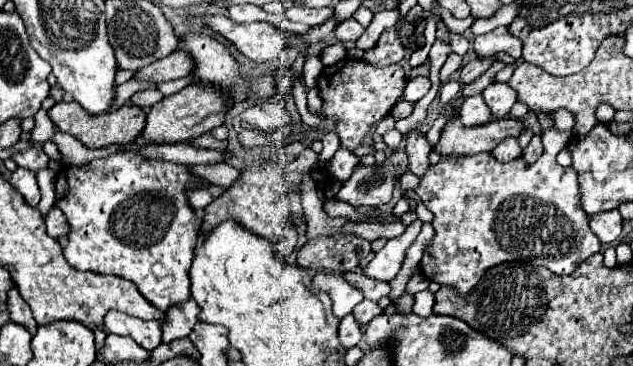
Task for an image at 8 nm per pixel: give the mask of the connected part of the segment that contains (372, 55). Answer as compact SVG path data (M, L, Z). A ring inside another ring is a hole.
M397 25L385 29L377 41L375 47L367 49L363 59L371 61L373 65L389 65L389 63L399 63L405 57L407 49L401 45L401 39L397 35Z

